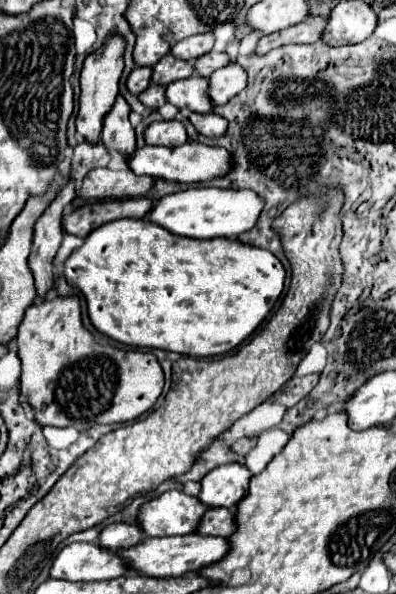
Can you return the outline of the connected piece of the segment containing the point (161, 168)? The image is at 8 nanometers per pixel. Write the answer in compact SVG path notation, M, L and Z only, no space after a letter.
M192 141L182 147L146 145L138 149L130 159L126 159L126 163L136 175L150 175L150 177L176 181L176 183L200 183L200 181L210 181L210 179L226 175L226 171L230 171L232 167L232 155L222 147L210 147L210 145Z

